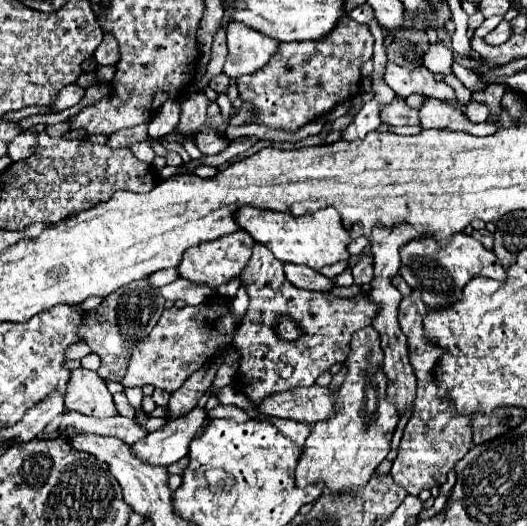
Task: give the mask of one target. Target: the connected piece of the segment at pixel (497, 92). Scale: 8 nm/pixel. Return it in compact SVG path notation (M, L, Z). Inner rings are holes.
M488 85L486 91L482 91L482 93L474 93L472 99L476 99L478 103L488 105L492 117L496 117L496 115L502 113L502 105L500 105L500 101L502 101L504 91L506 91L504 85Z

